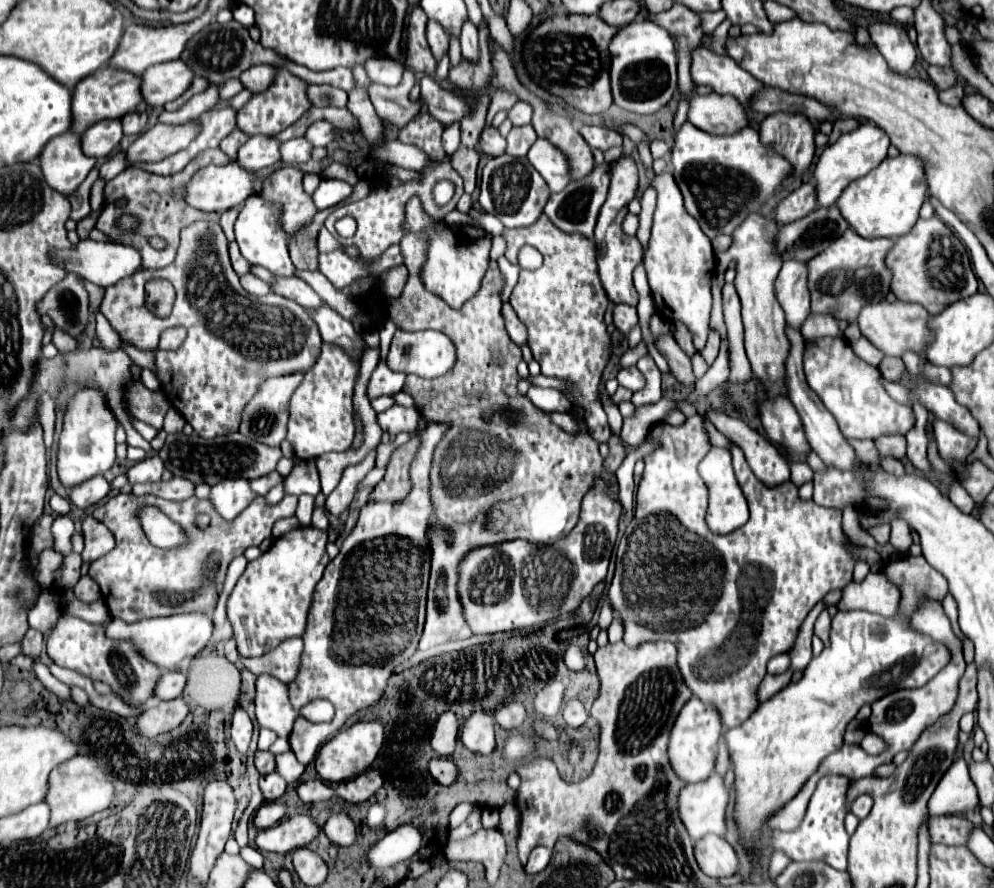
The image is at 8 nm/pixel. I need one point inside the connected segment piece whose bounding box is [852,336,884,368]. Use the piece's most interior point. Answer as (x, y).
(863, 348)

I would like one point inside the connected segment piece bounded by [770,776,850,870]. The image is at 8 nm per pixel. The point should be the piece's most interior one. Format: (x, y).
(821, 836)

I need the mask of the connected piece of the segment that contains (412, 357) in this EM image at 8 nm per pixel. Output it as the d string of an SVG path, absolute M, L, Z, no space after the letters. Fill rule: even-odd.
M396 330L386 362L392 370L404 372L404 374L416 374L420 378L438 378L454 366L456 350L452 346L452 340L448 336L444 336L442 332L436 332L436 330L420 330L420 332Z

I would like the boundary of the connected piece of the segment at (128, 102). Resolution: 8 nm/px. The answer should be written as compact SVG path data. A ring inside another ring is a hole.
M104 66L104 70L96 70L92 78L84 78L84 82L80 82L80 86L74 88L72 116L76 118L76 126L72 126L72 130L82 134L94 122L100 122L104 118L122 118L124 114L136 110L140 102L142 102L142 78L114 66Z

